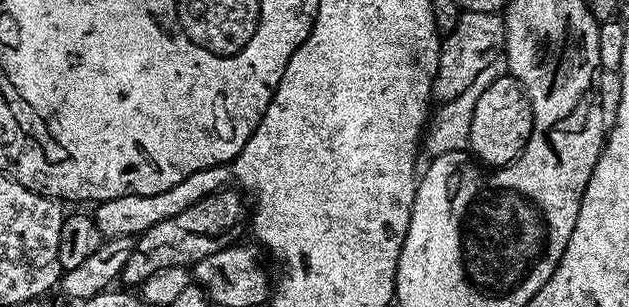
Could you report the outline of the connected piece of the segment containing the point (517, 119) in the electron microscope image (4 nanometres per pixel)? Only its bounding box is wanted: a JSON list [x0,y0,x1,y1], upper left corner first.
[469,73,533,168]

